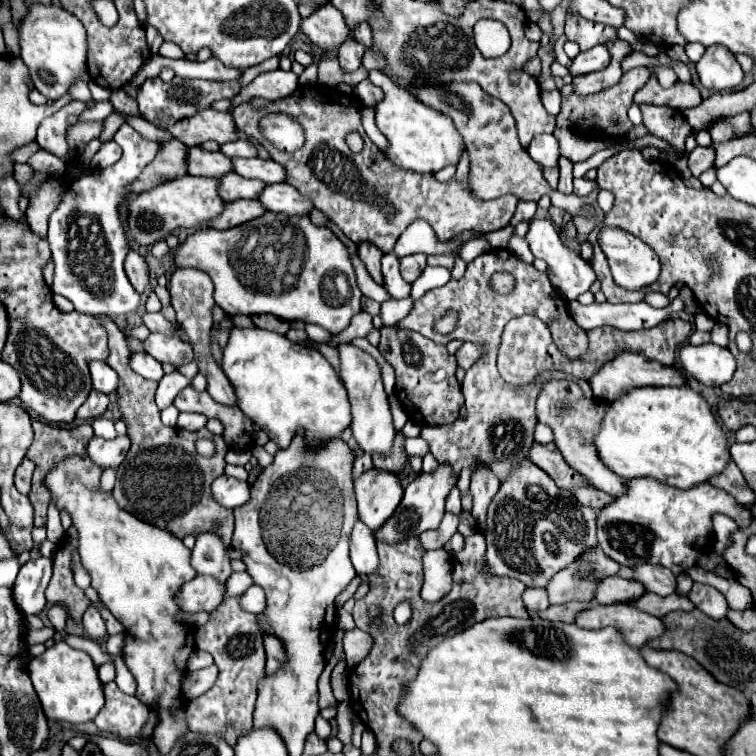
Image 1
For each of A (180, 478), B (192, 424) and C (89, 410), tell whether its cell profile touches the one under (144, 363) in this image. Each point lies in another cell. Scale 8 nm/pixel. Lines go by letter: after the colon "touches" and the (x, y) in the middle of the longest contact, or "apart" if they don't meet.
A: touches (137, 373)
B: apart
C: apart

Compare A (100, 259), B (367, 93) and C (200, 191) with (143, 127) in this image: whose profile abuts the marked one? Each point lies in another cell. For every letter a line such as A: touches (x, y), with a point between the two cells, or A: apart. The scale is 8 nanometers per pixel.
A: touches (140, 133)
B: apart
C: apart

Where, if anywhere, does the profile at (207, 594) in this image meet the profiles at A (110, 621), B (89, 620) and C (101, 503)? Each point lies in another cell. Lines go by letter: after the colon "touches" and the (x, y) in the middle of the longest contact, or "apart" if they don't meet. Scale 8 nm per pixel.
A: apart
B: apart
C: touches (178, 590)

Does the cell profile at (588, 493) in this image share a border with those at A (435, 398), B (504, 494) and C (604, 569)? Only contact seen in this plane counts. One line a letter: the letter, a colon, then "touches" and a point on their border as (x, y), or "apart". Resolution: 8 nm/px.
A: apart
B: touches (581, 502)
C: apart

